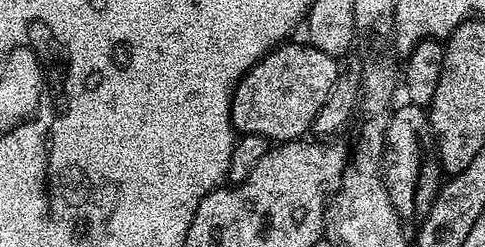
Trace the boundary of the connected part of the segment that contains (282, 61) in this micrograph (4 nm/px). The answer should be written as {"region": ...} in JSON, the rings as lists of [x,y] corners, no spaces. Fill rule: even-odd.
{"region":[[[285,42],[241,78],[232,95],[232,127],[237,133],[267,136],[272,142],[299,140],[311,129],[328,100],[338,75],[337,57],[328,56],[307,42]]]}

